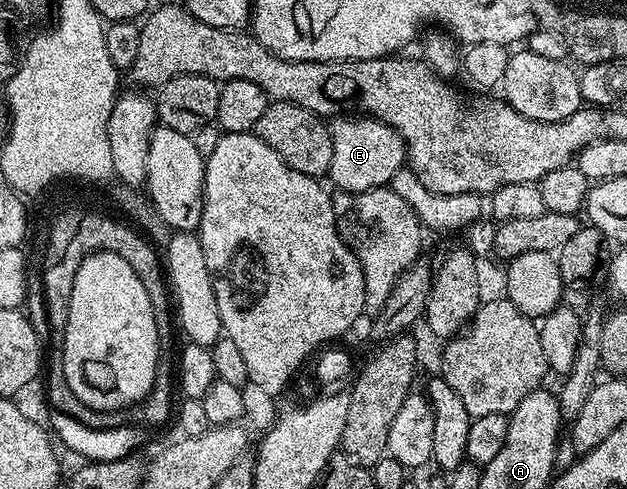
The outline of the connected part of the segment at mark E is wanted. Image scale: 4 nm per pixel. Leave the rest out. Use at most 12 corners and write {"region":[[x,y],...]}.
{"region":[[367,115],[331,122],[337,190],[383,189],[405,168],[400,133]]}

